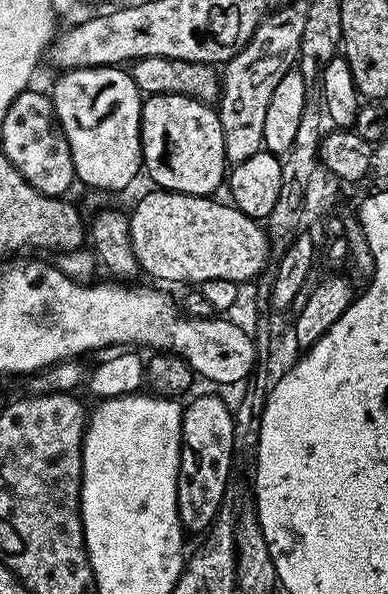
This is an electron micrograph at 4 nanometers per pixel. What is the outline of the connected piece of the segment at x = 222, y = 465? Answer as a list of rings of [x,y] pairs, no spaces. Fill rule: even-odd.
[[[197,396],[181,414],[181,461],[177,475],[177,513],[186,533],[205,534],[220,508],[233,468],[235,412],[217,396]]]

